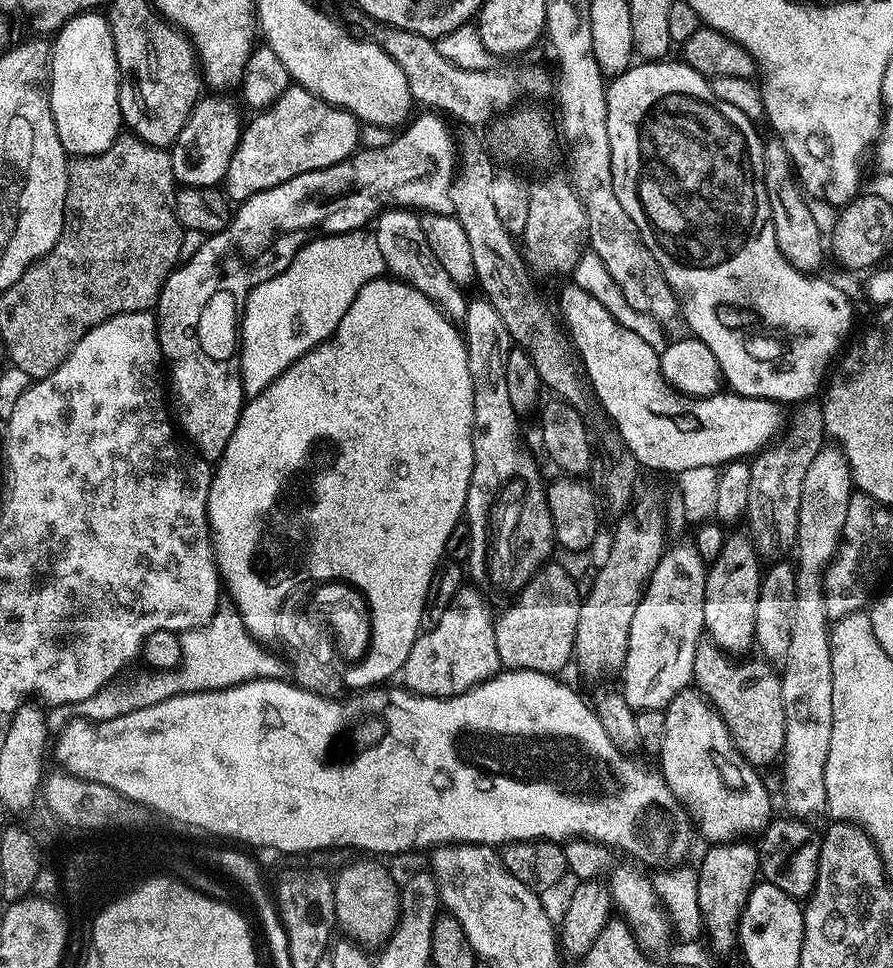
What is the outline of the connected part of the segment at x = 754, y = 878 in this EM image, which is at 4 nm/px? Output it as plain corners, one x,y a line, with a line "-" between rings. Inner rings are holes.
748,842
713,844
695,869
698,878
698,910
704,916
702,925
706,940
716,952
728,952
738,944
740,915
750,898
750,890
758,883
760,854

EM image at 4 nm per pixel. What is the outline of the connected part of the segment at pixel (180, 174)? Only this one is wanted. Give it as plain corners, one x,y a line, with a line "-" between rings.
208,95
196,101
186,126
170,148
177,181
187,187
217,187
230,170
230,158
234,158
234,150
240,141
242,119
235,106
228,100
219,100
216,97
219,95

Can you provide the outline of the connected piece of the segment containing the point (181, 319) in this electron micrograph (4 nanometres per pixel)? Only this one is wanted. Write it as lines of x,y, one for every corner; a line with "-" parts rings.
432,110
425,111
423,114
425,116
418,117
416,121
413,119
411,123
403,129
405,132
402,133
401,136
399,136
399,134
393,135
392,141
386,146
357,150
353,152
351,156
347,156
342,162
338,162
334,166
326,166
318,170
310,170
306,174
298,174
294,178
290,178
290,182
282,182
270,190
262,190
258,194
251,196
248,200
243,201
243,203
235,209
230,224
220,233
214,233
205,238
198,252
189,258
189,260
183,261
179,266
173,268
171,274
166,278
166,282
162,286
160,297
154,309
156,333
158,334
158,342
160,343
160,355
166,361
167,371
168,368
172,371
170,392
171,395
172,392
176,395
177,413
175,412
175,415
178,417
179,427
182,429
182,432
182,427
184,427
185,434
192,439
193,445
191,444
191,447
195,449
203,460
215,462
222,458
222,454
226,450
226,442
230,442
230,434
234,434
234,426
238,426
240,411
244,409
246,403
244,377
240,375
240,321
242,319
244,303
248,301
248,295
250,295
254,286
258,286
278,274
282,274
282,270
286,270
286,266
290,266
294,254
298,254
298,250
303,244
308,243
310,238
315,238
321,234
355,232
363,229
365,226
371,225
381,212
391,209
393,206
405,210
419,210
421,213
431,214
433,216
452,215
454,202
450,198
450,190
452,189
453,175
458,167
458,149
454,143
453,133
448,133
447,126
440,121
443,119

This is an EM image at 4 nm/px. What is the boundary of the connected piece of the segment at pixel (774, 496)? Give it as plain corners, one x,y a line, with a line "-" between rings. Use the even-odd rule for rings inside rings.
812,400
801,403
785,438
761,449
749,465
749,501
744,520
749,540
758,558
766,564
779,563
795,547
802,484
826,438
823,409
814,403

